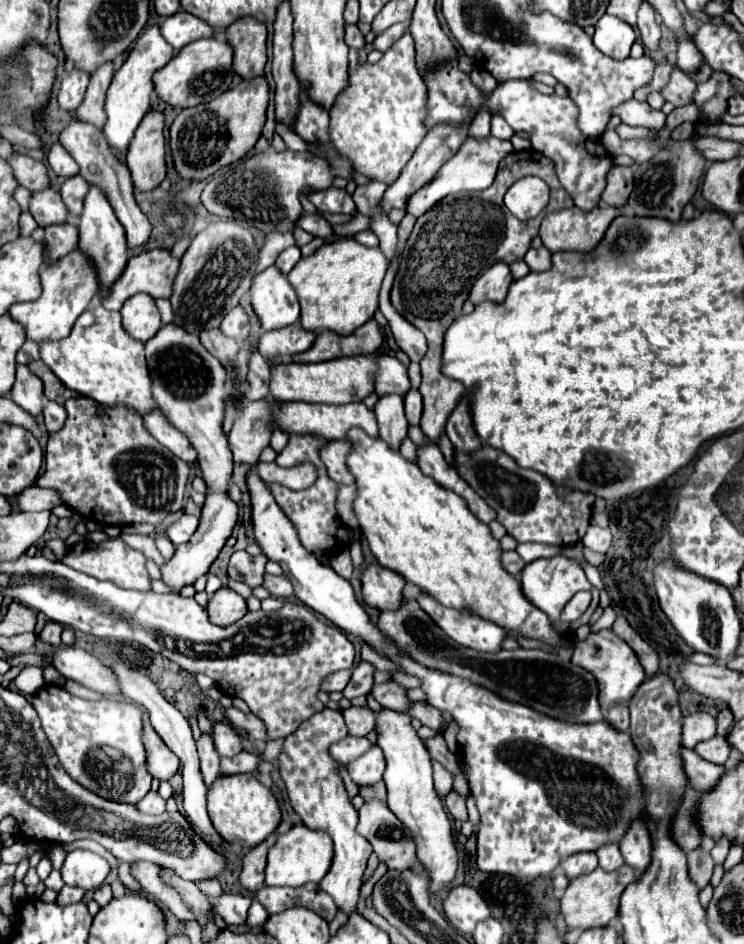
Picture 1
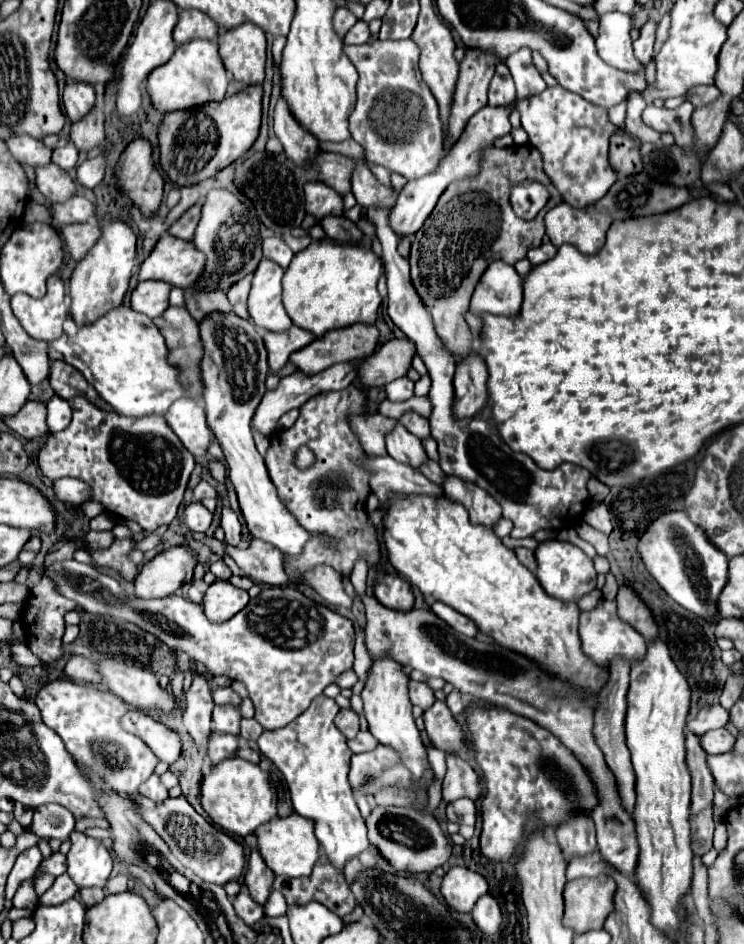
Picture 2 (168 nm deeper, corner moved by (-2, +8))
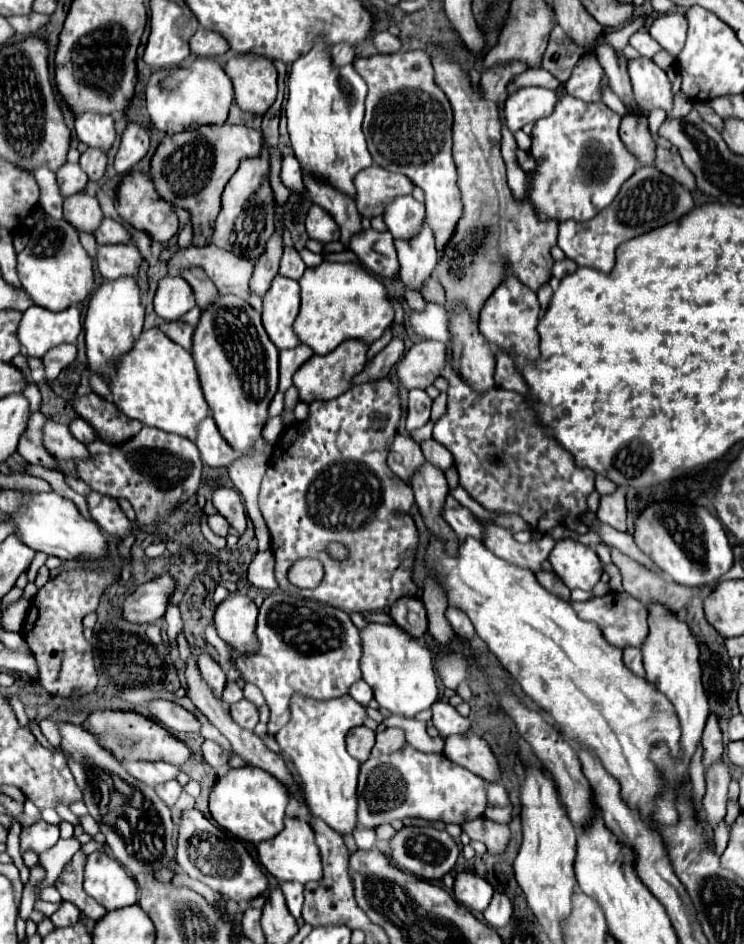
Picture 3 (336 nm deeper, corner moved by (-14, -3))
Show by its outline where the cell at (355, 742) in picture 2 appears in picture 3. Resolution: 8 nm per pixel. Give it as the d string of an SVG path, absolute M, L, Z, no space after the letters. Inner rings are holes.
M388 727L380 733L376 733L376 745L372 749L372 755L388 755L388 753L398 751L402 745L406 745L404 729Z

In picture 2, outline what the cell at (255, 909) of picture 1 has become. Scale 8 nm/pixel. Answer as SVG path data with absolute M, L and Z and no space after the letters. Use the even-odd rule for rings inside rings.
M272 890L270 896L268 896L268 900L266 900L266 904L264 904L264 914L274 918L274 916L284 916L286 910L288 910L288 904L286 904L284 896L280 892Z

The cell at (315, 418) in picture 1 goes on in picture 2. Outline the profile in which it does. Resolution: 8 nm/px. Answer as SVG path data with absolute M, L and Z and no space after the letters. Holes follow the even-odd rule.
M366 412L364 416L348 416L348 424L352 428L352 432L358 436L362 448L366 454L374 454L374 456L384 456L386 454L386 444L384 444L384 436L386 432L392 430L396 420L382 416L382 414L370 414Z

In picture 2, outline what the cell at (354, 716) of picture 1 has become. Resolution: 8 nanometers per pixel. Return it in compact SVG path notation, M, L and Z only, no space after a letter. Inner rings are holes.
M342 708L334 720L346 738L354 738L360 732L360 716L352 708Z

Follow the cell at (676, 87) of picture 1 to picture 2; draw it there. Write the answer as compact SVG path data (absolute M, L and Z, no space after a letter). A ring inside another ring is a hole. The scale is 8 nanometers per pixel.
M708 84L708 86L694 86L694 88L690 88L690 92L688 92L688 100L690 100L694 106L700 106L700 104L708 104L708 102L716 100L718 94L720 94L718 88L712 86L712 84Z

